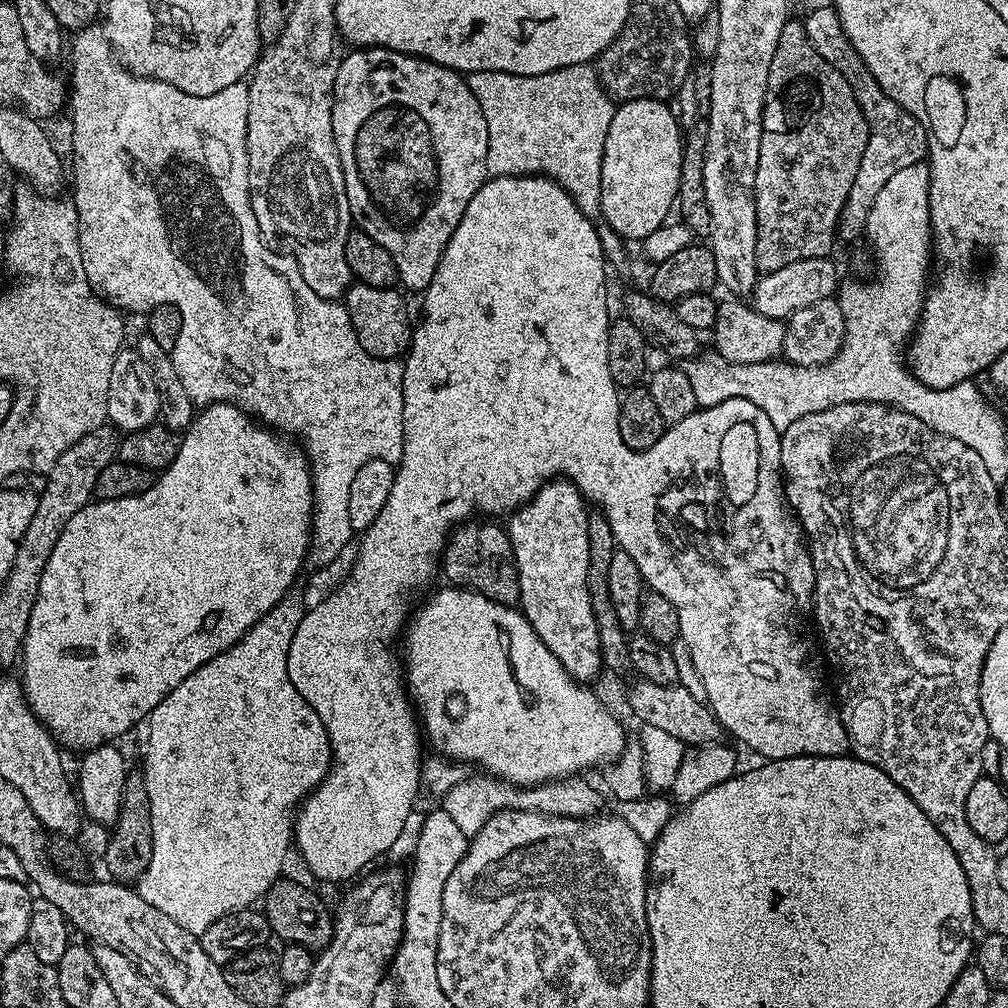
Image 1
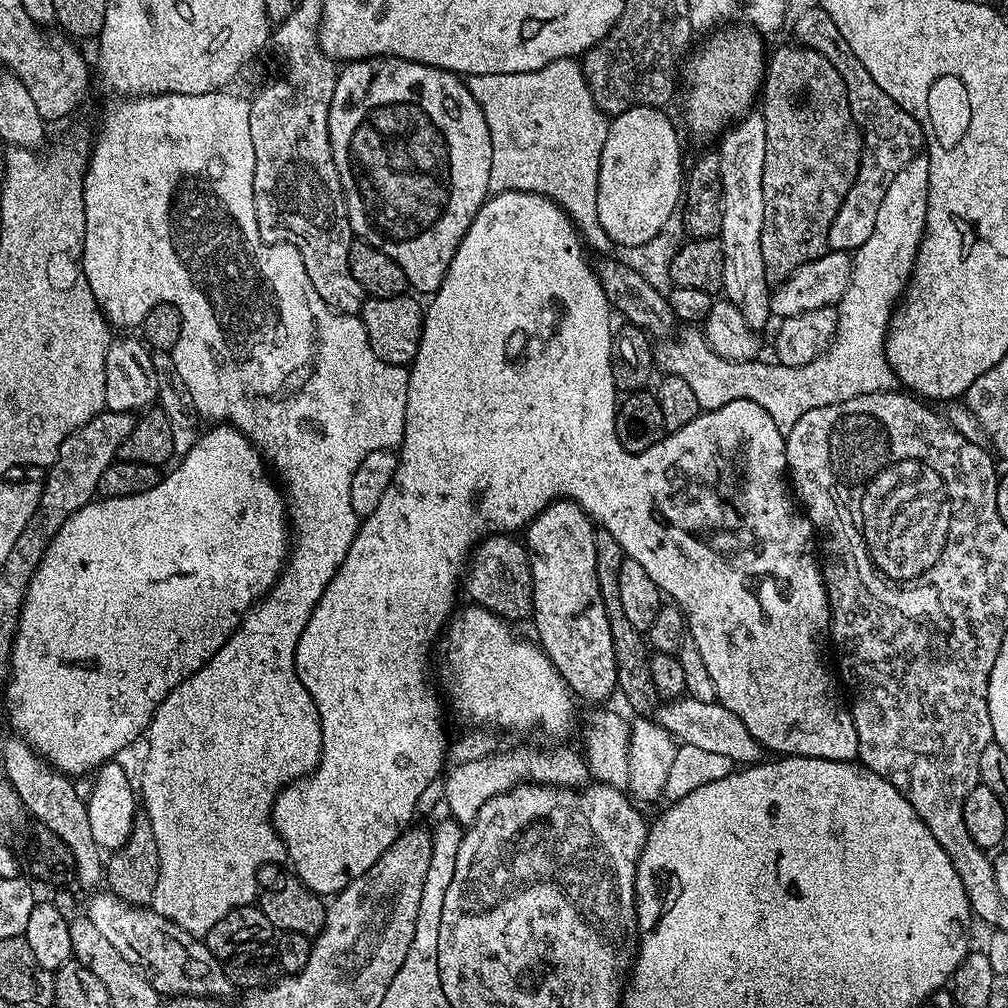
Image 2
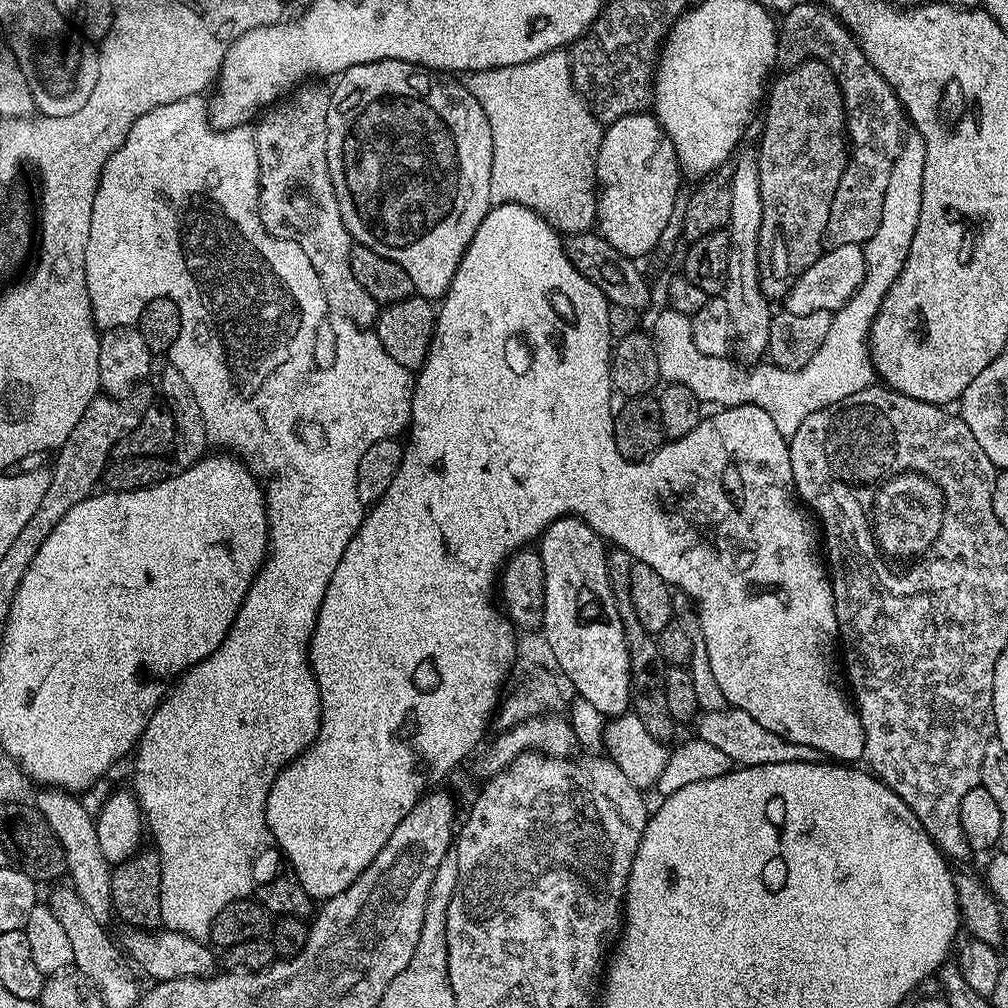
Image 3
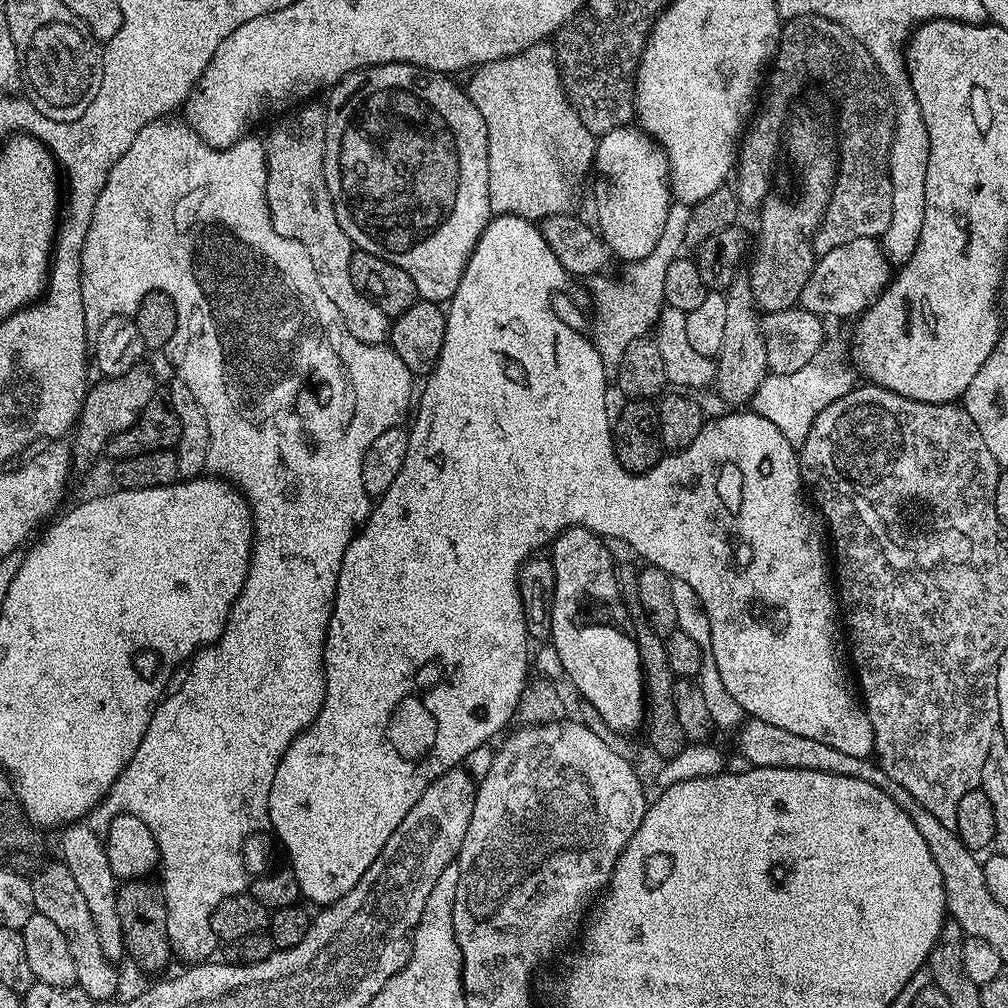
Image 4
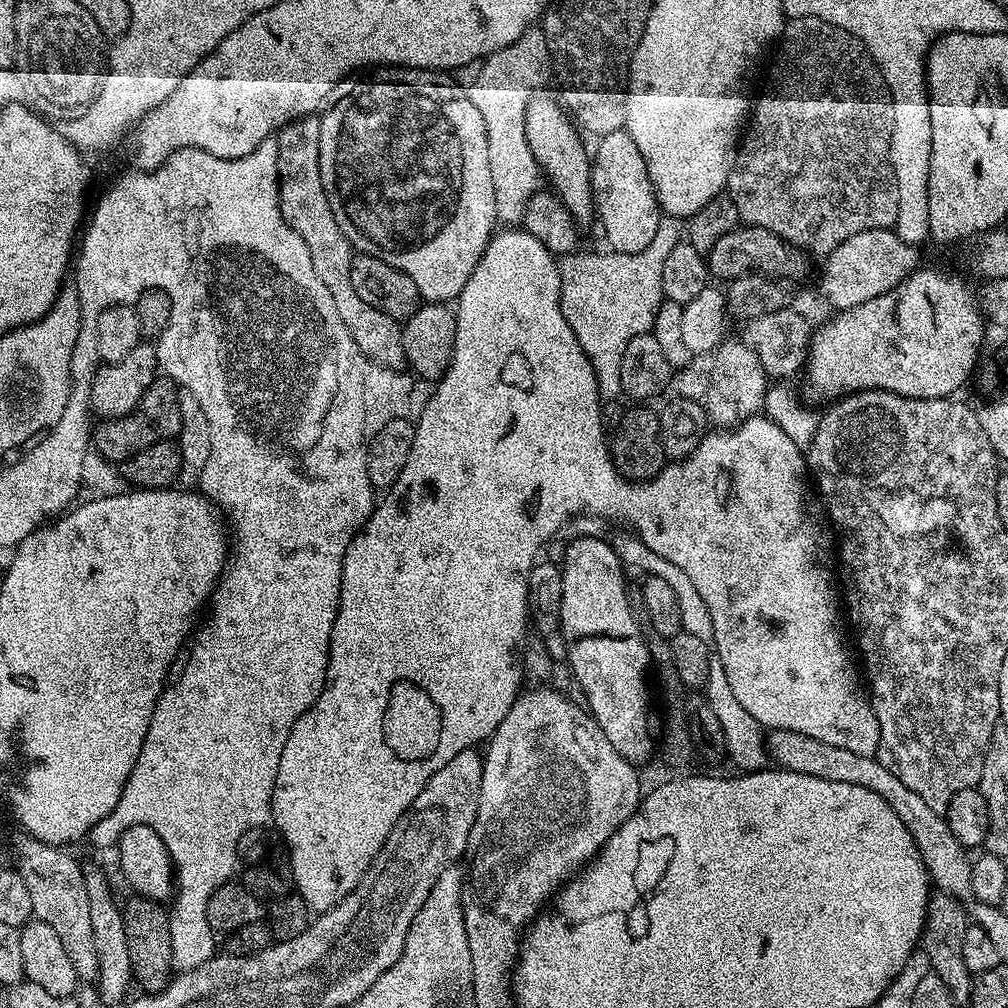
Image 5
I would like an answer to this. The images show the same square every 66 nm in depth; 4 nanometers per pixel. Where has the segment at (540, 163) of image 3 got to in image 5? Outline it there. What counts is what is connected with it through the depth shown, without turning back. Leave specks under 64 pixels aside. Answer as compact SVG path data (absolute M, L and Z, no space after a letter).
M533 26L510 46L485 57L472 86L466 90L485 123L496 221L501 225L519 225L529 199L541 189L542 173L526 140L525 114L533 96L547 95L545 87L551 80L551 60L545 34L541 27Z

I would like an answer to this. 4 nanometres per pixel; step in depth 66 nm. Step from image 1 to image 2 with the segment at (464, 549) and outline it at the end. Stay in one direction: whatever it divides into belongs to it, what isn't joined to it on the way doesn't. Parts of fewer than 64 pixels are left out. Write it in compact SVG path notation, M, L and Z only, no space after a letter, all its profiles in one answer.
M493 533L485 537L473 549L464 576L466 590L475 605L494 613L500 619L515 624L532 615L532 571L529 566L527 547L508 534Z

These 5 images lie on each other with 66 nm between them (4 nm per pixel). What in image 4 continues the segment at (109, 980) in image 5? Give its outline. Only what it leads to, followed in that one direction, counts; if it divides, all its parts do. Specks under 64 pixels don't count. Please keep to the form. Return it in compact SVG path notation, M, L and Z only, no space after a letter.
M77 822L67 825L60 834L60 852L64 855L61 856L62 863L70 870L74 882L78 882L78 891L83 894L86 906L90 909L90 918L94 918L94 930L98 930L98 942L102 945L102 954L106 954L106 958L110 961L119 961L119 956L123 957L126 949L122 934L122 922L118 922L118 894L116 893L118 878L110 870L110 858L106 858L101 833L95 832L86 822Z

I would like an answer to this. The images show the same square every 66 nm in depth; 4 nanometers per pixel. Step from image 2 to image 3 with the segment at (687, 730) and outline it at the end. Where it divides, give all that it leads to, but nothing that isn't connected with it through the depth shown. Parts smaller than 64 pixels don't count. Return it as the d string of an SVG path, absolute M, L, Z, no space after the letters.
M728 706L722 712L700 712L695 724L695 735L702 742L710 742L715 749L722 750L733 765L742 768L778 762L817 762L822 756L821 752L810 746L790 742L778 734L770 734L766 726L758 726L758 722L754 722L754 718L750 718L750 714L740 708Z

